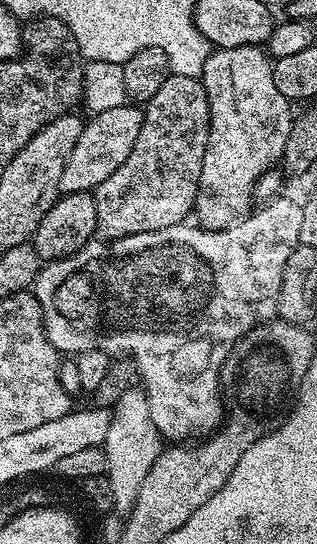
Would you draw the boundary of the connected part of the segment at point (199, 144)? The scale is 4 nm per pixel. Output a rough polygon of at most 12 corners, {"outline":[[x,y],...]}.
{"outline":[[167,77],[93,193],[114,238],[182,224],[201,192],[202,79]]}

